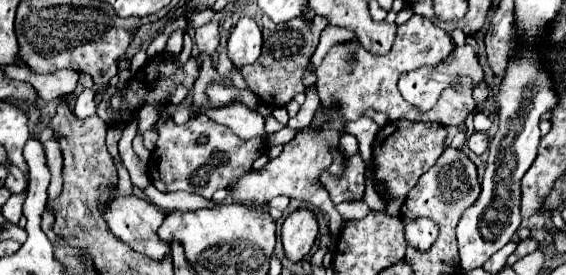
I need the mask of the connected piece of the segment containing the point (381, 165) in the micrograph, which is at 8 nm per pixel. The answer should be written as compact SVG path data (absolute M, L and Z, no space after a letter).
M397 120L389 122L377 132L377 138L373 142L373 170L377 180L385 184L385 188L391 188L395 194L395 200L387 202L387 214L395 216L399 214L399 208L403 200L407 198L409 190L417 184L419 176L425 174L435 160L443 154L447 140L447 128L437 122L409 122L409 120Z

